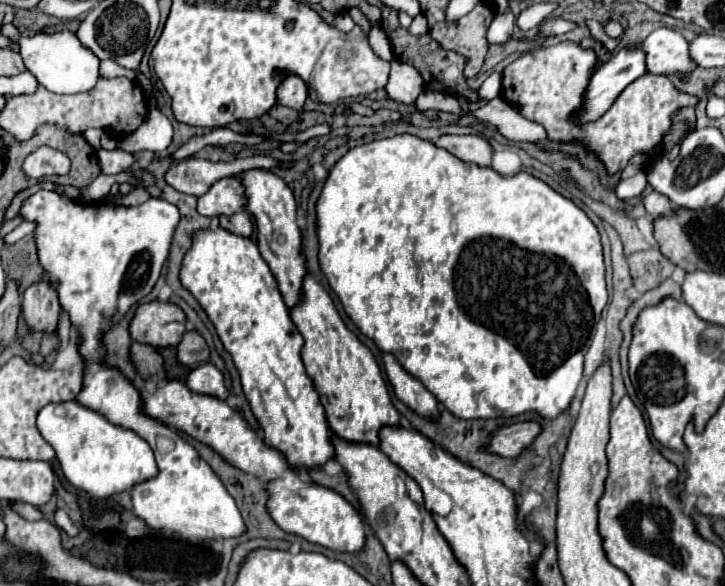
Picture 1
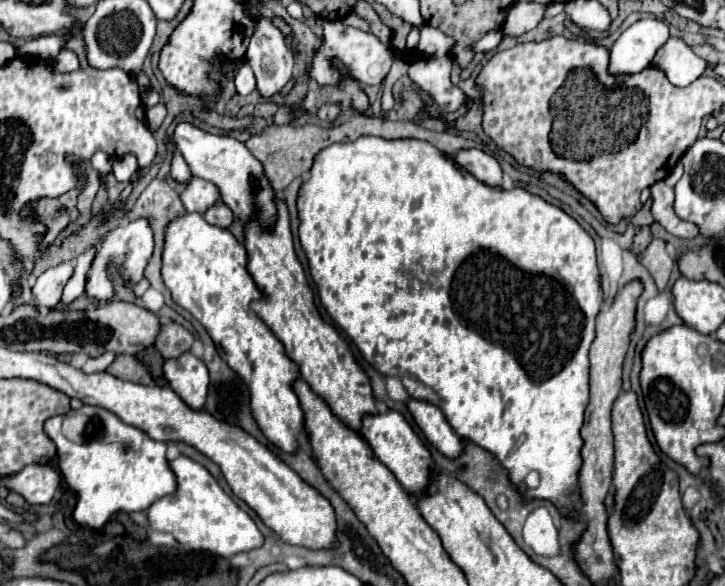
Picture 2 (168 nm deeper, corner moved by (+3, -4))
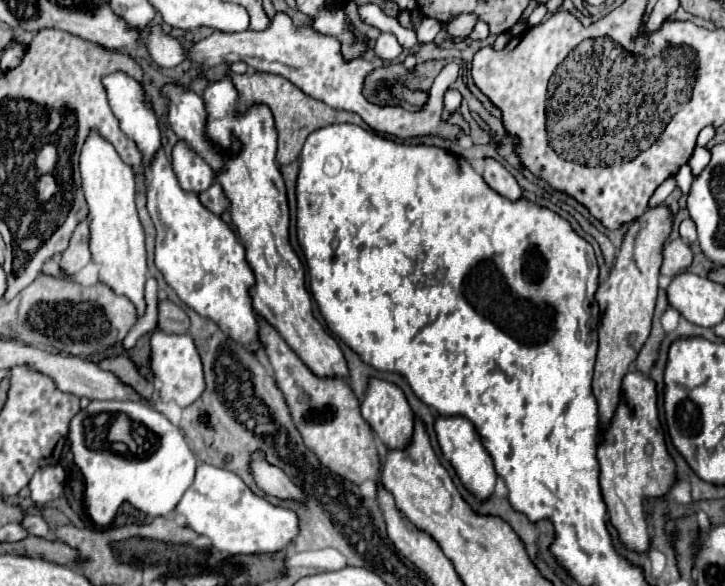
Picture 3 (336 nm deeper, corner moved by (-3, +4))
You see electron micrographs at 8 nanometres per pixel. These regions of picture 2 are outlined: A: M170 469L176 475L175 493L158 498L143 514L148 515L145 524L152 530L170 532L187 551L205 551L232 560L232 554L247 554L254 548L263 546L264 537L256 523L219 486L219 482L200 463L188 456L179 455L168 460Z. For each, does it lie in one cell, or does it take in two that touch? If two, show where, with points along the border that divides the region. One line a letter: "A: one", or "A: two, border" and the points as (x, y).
A: one

